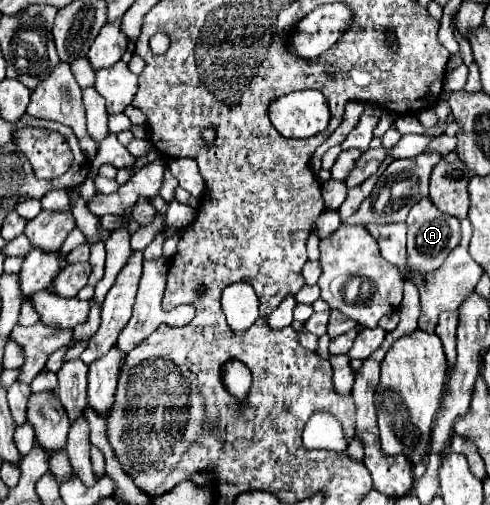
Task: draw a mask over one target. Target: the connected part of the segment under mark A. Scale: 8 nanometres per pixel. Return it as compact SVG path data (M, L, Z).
M421 198L407 216L407 258L409 258L409 270L437 270L447 254L459 244L461 240L461 224L457 218L449 214L441 214L433 206L429 198Z

